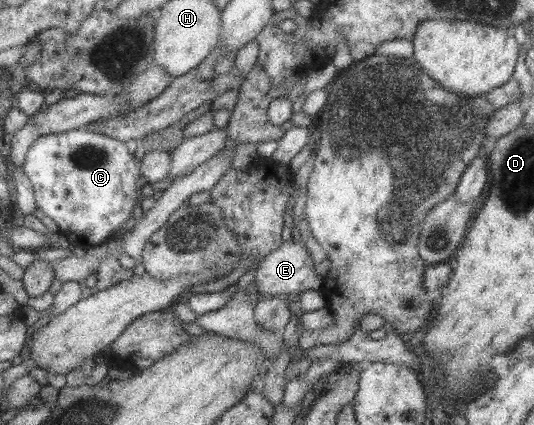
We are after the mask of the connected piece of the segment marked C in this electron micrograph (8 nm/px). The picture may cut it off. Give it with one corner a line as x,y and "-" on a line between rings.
82,127
41,136
29,148
20,167
34,186
38,209
57,223
59,233
65,235
70,243
87,250
110,241
132,217
135,204
143,200
139,186
139,176
142,175
140,161
123,142

